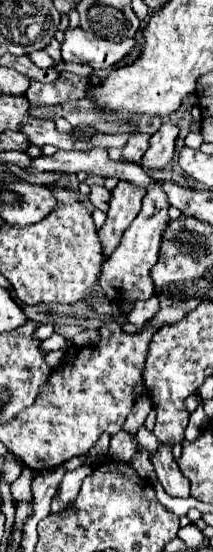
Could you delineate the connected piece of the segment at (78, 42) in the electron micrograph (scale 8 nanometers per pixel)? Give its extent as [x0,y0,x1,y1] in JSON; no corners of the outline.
[62,26,136,70]

